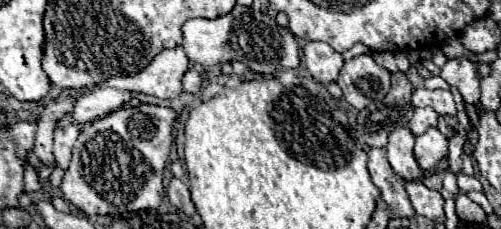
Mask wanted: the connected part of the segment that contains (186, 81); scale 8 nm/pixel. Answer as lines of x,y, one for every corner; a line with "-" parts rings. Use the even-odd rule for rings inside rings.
191,67
191,69
185,73
185,77
183,77
183,91
187,91
187,93
199,93
199,89
201,89
201,77
199,77
199,73

